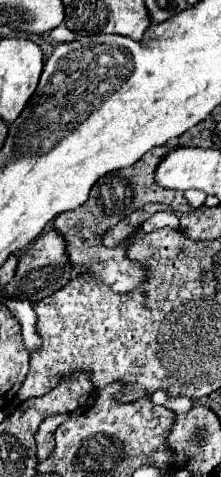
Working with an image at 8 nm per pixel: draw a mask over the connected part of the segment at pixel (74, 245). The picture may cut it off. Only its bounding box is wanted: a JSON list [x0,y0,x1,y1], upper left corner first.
[53,145,193,293]

